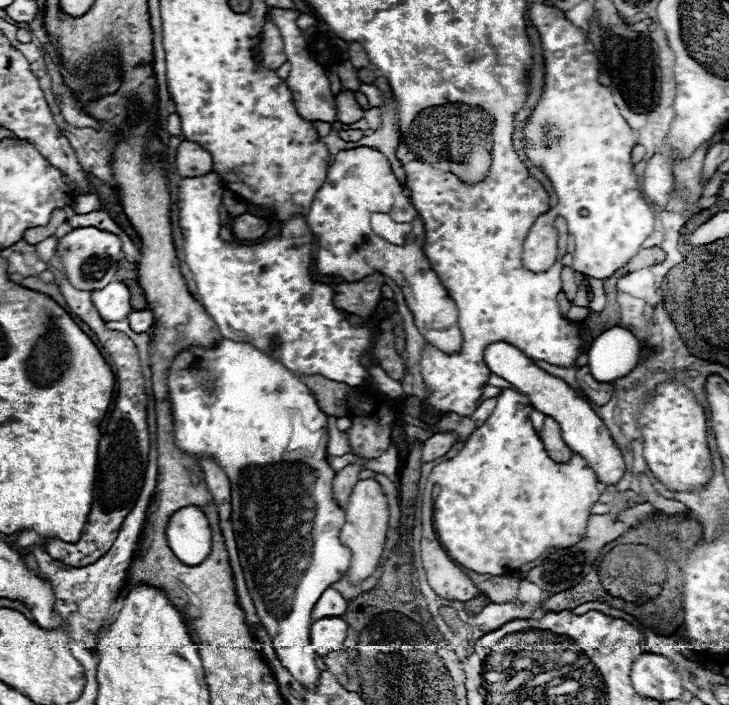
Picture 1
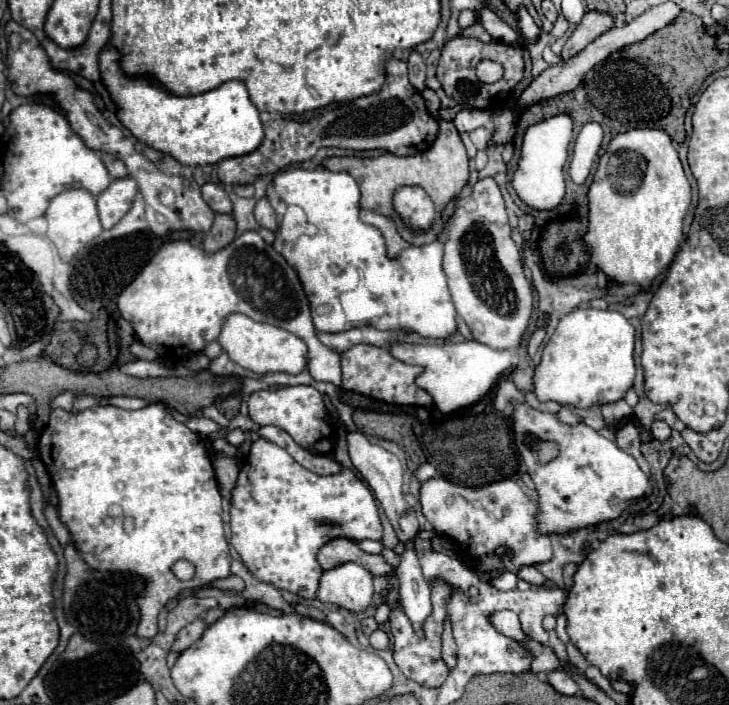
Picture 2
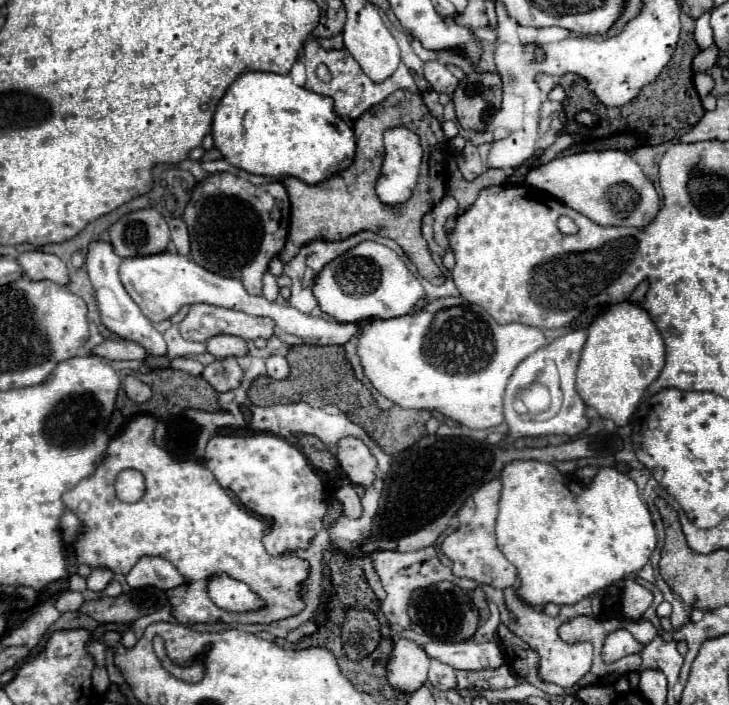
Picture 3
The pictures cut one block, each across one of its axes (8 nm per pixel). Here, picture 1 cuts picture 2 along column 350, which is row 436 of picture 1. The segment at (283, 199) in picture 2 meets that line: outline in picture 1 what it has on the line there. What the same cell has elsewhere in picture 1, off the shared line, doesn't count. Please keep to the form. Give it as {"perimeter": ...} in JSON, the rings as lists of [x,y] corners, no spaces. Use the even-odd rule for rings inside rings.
{"perimeter":[[[220,340],[220,344],[212,350],[206,348],[188,348],[184,352],[180,352],[174,362],[170,364],[168,370],[168,388],[170,388],[170,402],[172,402],[172,414],[174,414],[174,426],[176,426],[176,444],[180,450],[188,452],[188,454],[196,454],[196,456],[214,456],[214,460],[224,468],[226,476],[230,478],[232,484],[232,524],[236,530],[236,544],[238,544],[238,554],[240,554],[240,564],[242,564],[242,572],[244,572],[244,580],[248,586],[248,592],[252,596],[256,614],[262,622],[262,626],[266,628],[272,646],[282,662],[282,666],[306,688],[316,688],[316,682],[320,678],[320,670],[316,666],[316,652],[310,646],[308,640],[308,632],[310,632],[310,624],[312,624],[312,608],[316,604],[316,600],[322,596],[322,592],[326,588],[330,588],[334,582],[338,582],[344,572],[350,566],[350,550],[342,546],[340,542],[340,528],[344,526],[344,518],[346,518],[346,510],[338,506],[338,502],[332,496],[332,482],[336,472],[332,470],[330,462],[328,462],[328,452],[326,452],[326,444],[328,444],[328,430],[326,430],[326,414],[322,414],[322,410],[318,408],[318,402],[314,398],[314,394],[306,388],[306,384],[300,382],[300,378],[296,378],[290,370],[286,370],[282,364],[278,364],[274,358],[266,356],[264,352],[258,352],[258,348],[254,348],[252,344],[246,342],[234,342],[234,340]]]}

